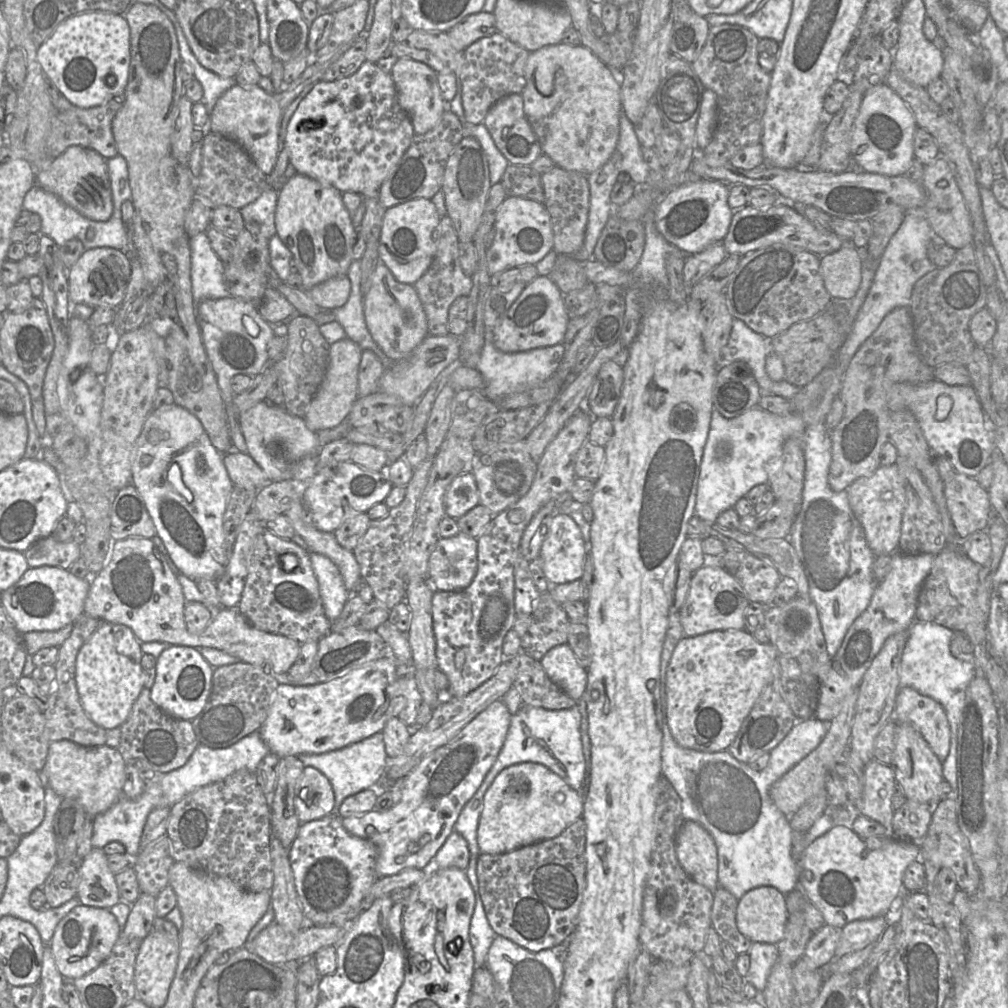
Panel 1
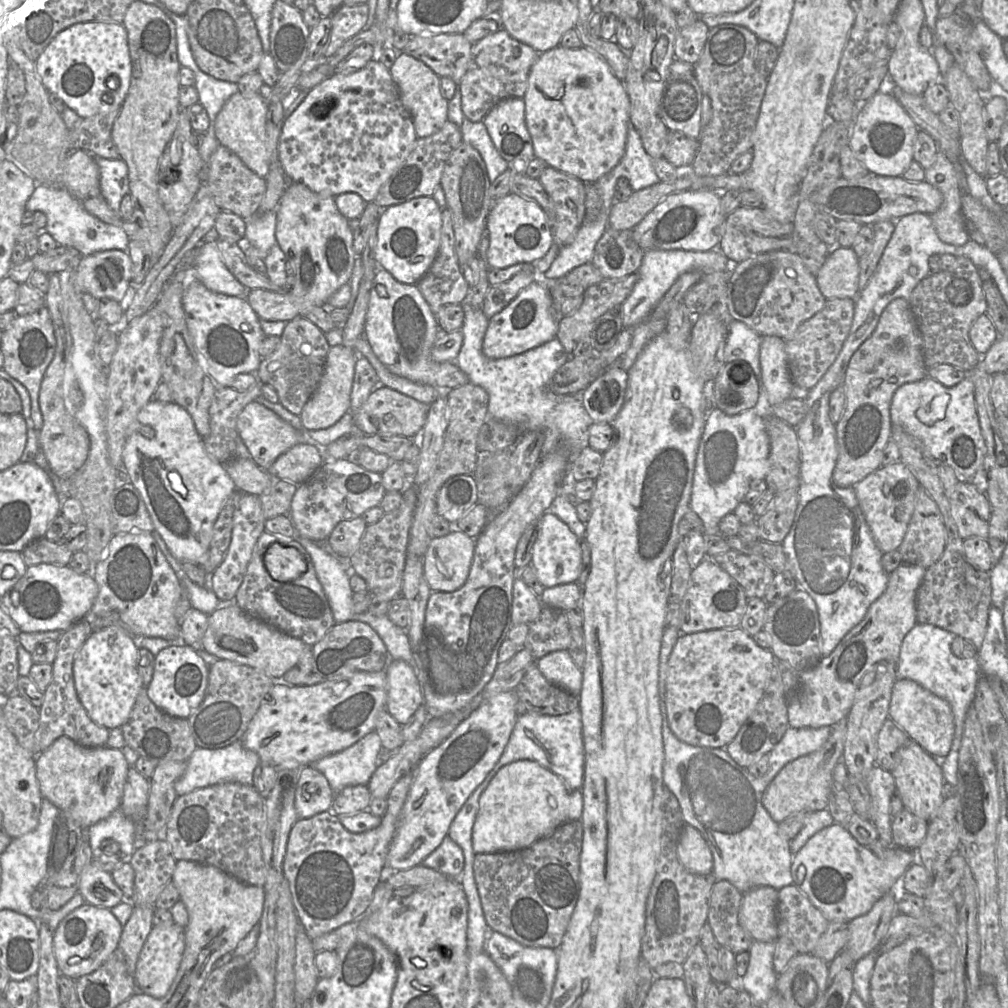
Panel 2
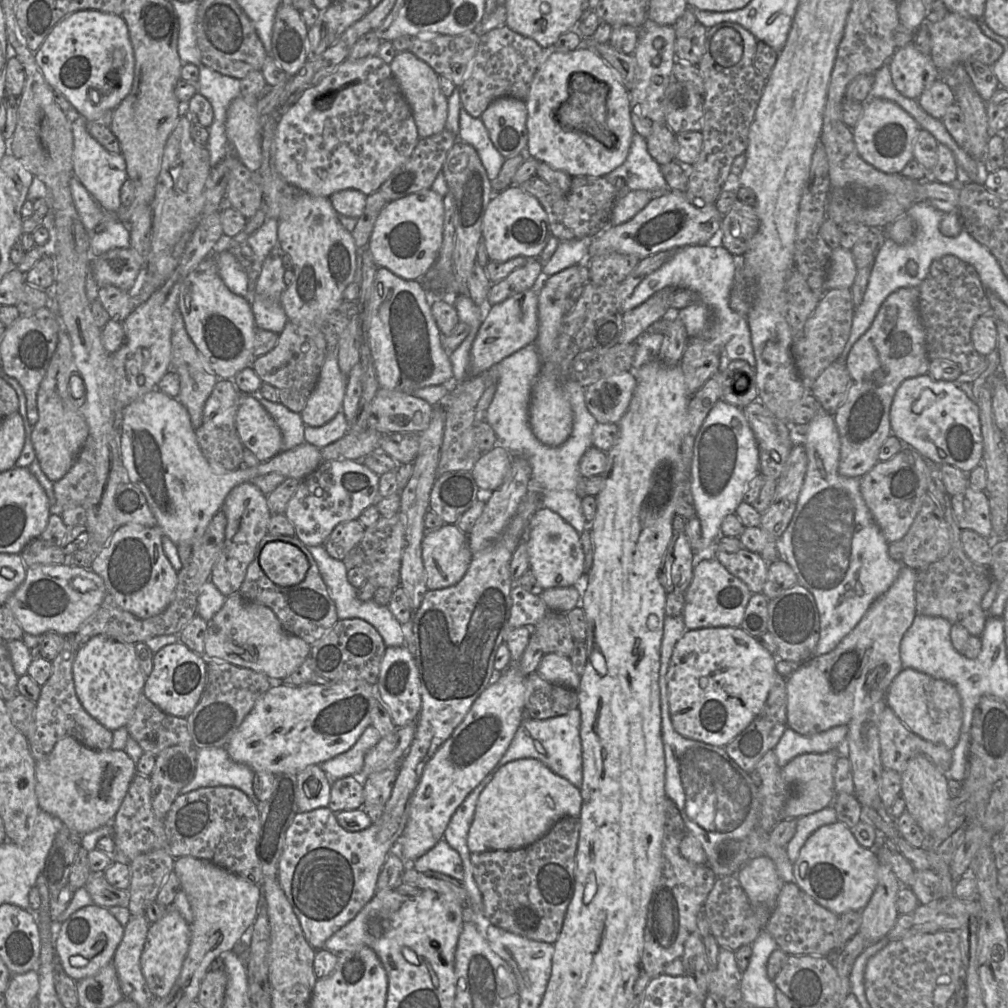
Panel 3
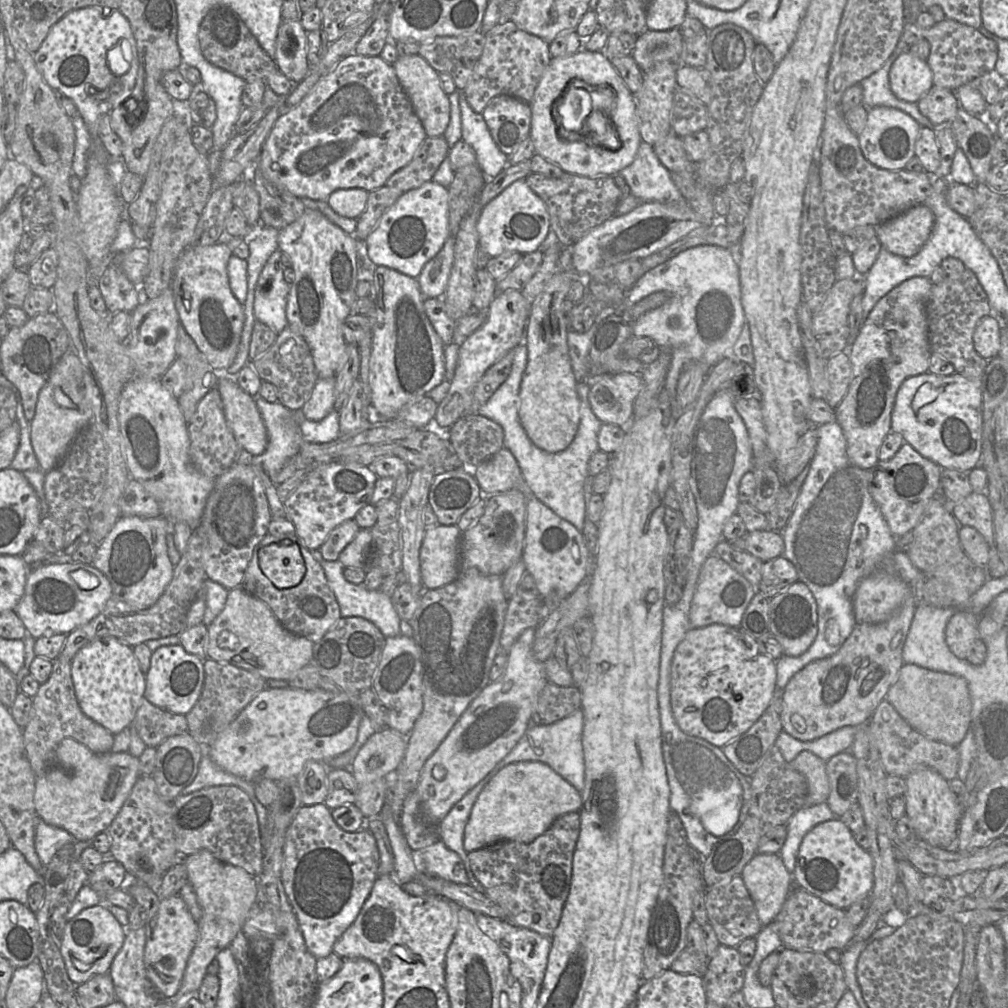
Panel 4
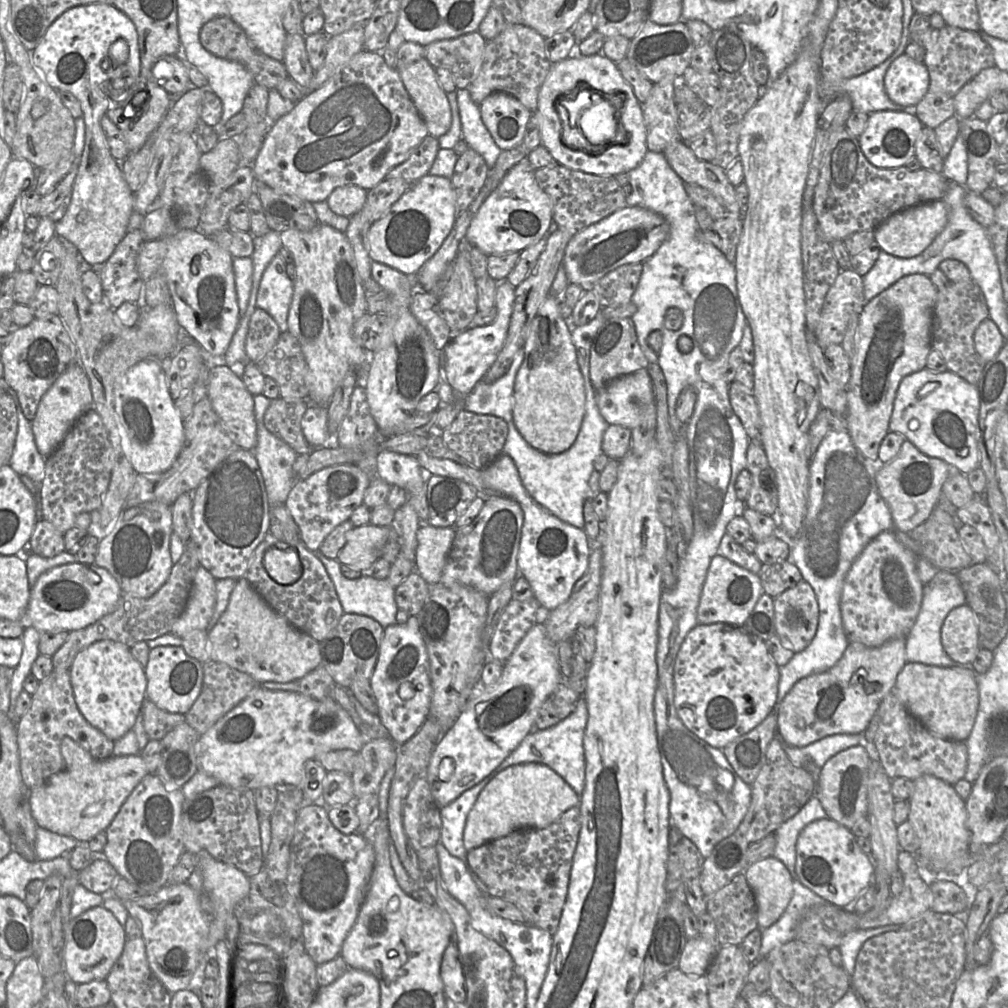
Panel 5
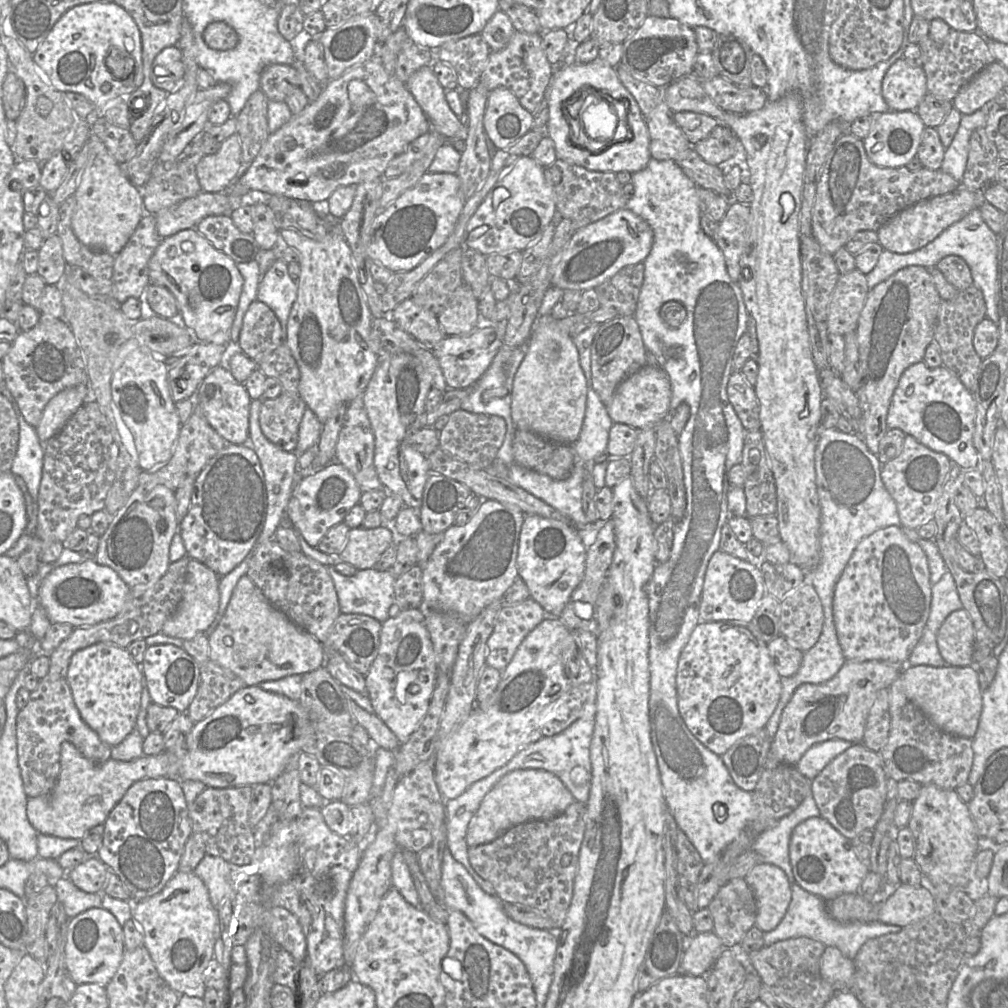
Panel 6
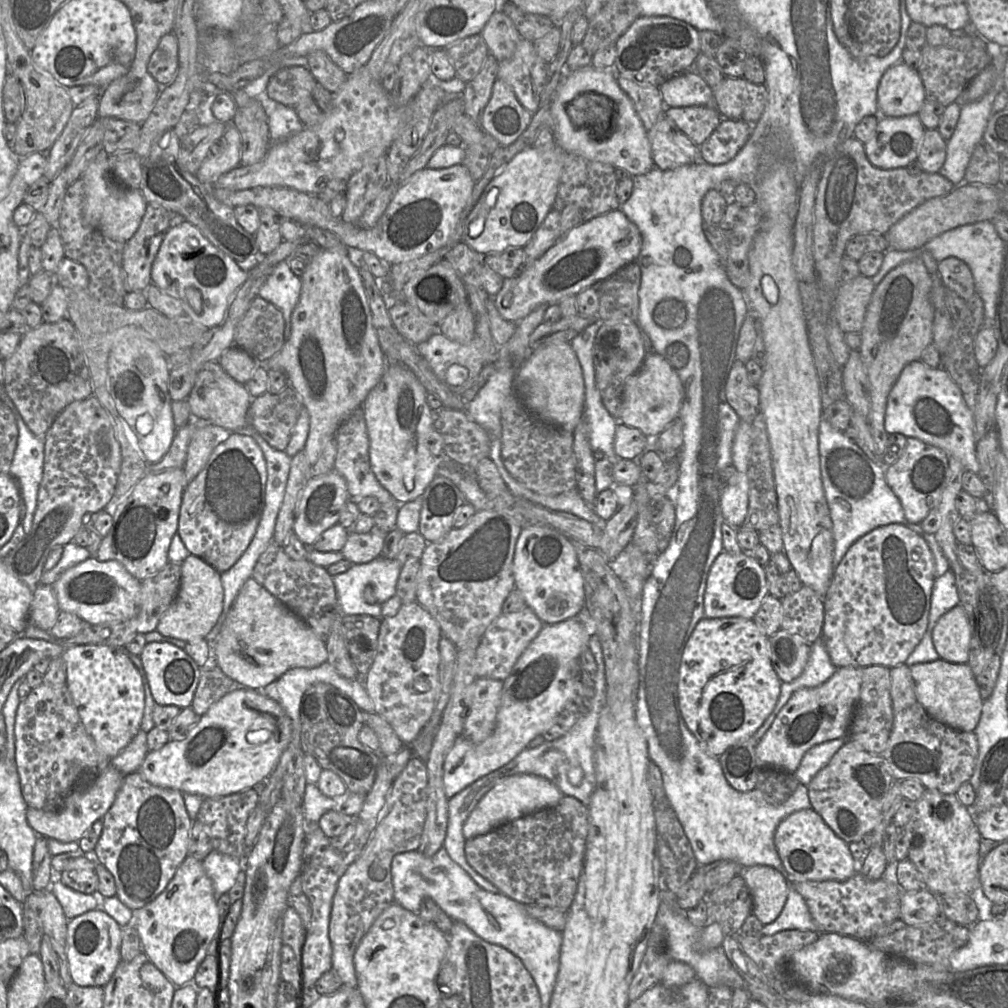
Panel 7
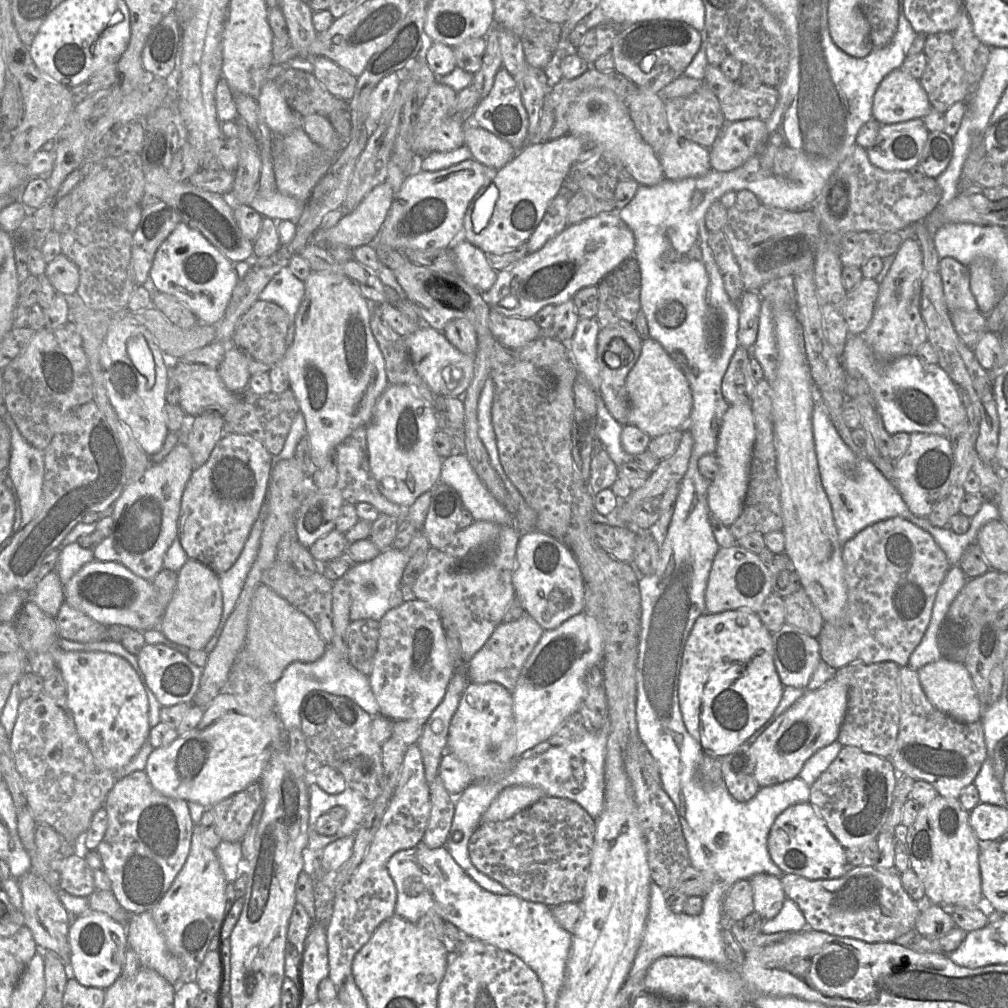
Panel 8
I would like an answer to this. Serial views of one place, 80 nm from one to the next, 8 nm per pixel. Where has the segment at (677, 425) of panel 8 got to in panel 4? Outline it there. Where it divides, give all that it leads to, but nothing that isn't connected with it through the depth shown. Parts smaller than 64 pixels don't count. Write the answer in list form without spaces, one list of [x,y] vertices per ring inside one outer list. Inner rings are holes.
[[[634,373],[600,374],[586,379],[593,413],[603,423],[626,426],[633,418],[634,400],[643,381]]]

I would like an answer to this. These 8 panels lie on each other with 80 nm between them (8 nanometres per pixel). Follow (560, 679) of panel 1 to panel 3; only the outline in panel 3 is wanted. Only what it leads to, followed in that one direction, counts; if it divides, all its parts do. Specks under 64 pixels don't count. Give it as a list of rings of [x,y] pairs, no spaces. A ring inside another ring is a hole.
[[[545,654],[537,667],[537,673],[553,684],[578,691],[581,677],[574,671],[569,657]]]

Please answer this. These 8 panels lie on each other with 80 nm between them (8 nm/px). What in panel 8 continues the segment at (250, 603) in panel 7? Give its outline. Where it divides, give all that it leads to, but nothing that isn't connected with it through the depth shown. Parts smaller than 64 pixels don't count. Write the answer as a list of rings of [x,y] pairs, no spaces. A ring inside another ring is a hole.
[[[260,584],[253,595],[248,617],[248,633],[239,659],[257,669],[271,684],[288,664],[319,660],[328,644],[320,637],[312,621],[269,586]]]

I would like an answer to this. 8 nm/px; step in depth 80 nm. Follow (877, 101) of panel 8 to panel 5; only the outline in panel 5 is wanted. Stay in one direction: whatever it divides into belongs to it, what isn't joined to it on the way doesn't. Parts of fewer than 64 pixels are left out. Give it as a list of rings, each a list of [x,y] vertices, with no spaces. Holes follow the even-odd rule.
[[[905,53],[897,57],[884,76],[884,88],[890,100],[898,105],[916,106],[928,92],[929,73],[924,63],[916,62]]]

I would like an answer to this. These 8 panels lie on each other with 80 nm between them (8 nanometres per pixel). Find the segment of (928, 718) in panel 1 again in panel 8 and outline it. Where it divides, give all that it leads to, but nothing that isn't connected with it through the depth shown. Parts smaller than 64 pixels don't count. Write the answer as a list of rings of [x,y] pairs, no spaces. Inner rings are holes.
[[[942,657],[921,667],[918,676],[925,695],[936,709],[962,723],[981,720],[983,706],[964,663]]]

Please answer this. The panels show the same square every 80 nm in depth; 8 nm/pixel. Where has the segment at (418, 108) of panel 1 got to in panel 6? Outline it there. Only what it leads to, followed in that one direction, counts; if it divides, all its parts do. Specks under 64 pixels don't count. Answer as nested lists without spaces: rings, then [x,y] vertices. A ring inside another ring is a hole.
[[[423,66],[415,71],[407,80],[406,87],[427,116],[431,130],[446,139],[465,140],[466,123],[450,109],[445,99],[446,89],[440,85],[431,66]]]

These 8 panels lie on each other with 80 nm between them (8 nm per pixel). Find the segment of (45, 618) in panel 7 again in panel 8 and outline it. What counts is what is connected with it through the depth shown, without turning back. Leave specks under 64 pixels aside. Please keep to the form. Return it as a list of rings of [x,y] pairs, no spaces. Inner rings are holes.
[[[57,567],[36,584],[29,599],[32,599],[49,616],[57,616],[61,605],[65,602],[64,585]]]

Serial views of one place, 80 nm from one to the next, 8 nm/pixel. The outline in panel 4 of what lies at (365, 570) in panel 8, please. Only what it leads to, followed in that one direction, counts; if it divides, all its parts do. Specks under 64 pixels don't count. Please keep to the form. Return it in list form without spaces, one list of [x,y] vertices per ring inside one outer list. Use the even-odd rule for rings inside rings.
[[[319,549],[310,551],[314,559],[324,570],[328,585],[334,593],[340,607],[340,614],[345,617],[362,617],[372,622],[386,637],[396,637],[401,634],[400,617],[393,607],[391,597],[378,590],[368,590],[362,584],[348,582],[343,575],[342,563],[338,560],[327,561],[323,558]]]

